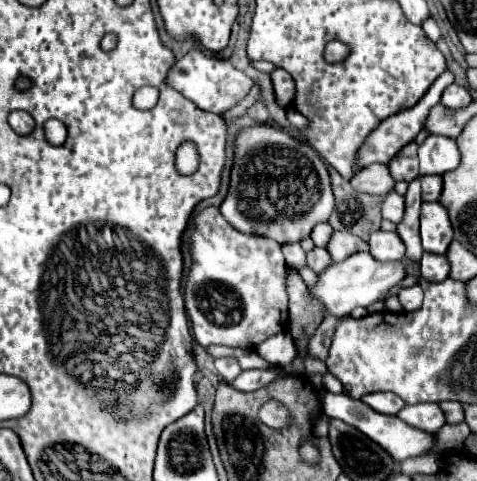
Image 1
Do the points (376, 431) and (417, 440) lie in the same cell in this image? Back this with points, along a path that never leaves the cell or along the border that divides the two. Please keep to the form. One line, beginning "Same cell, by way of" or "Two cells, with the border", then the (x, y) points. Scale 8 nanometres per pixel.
Same cell, by way of (375, 434)

